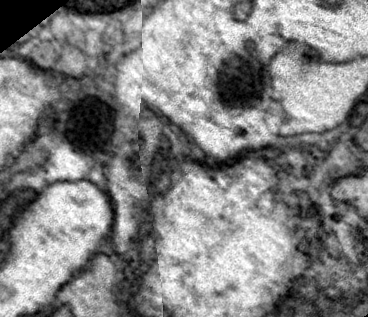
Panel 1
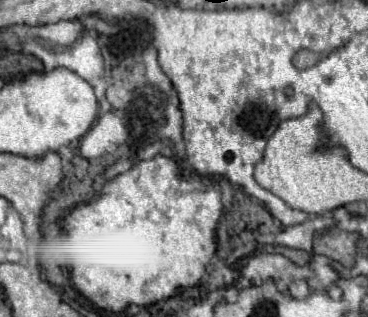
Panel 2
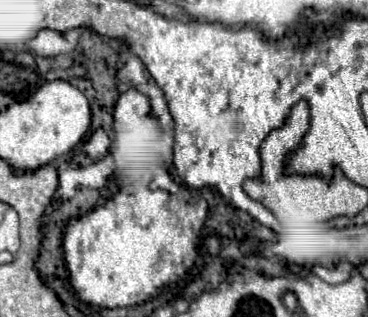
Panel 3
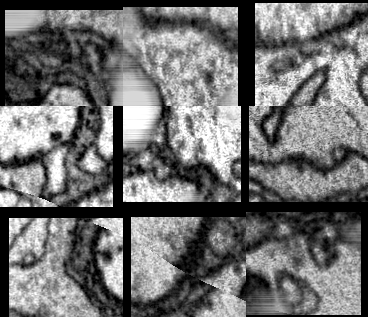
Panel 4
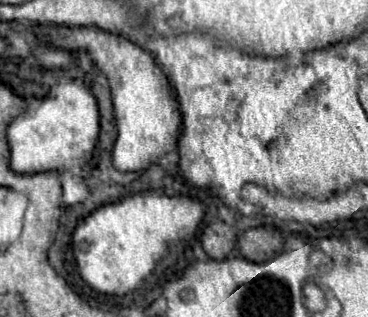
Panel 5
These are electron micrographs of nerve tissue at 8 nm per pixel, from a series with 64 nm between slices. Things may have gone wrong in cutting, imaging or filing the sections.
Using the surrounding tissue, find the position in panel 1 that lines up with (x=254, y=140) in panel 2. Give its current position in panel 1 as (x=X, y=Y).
(x=250, y=103)

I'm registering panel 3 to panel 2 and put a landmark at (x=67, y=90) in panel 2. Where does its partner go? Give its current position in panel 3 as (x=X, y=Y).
(x=60, y=97)

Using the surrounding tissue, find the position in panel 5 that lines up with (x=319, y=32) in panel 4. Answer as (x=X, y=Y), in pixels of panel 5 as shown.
(x=321, y=43)

